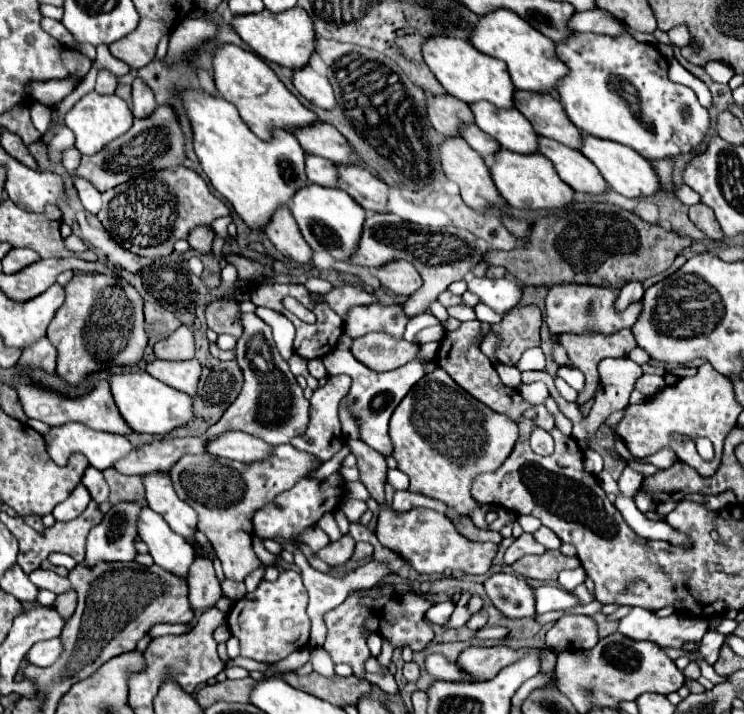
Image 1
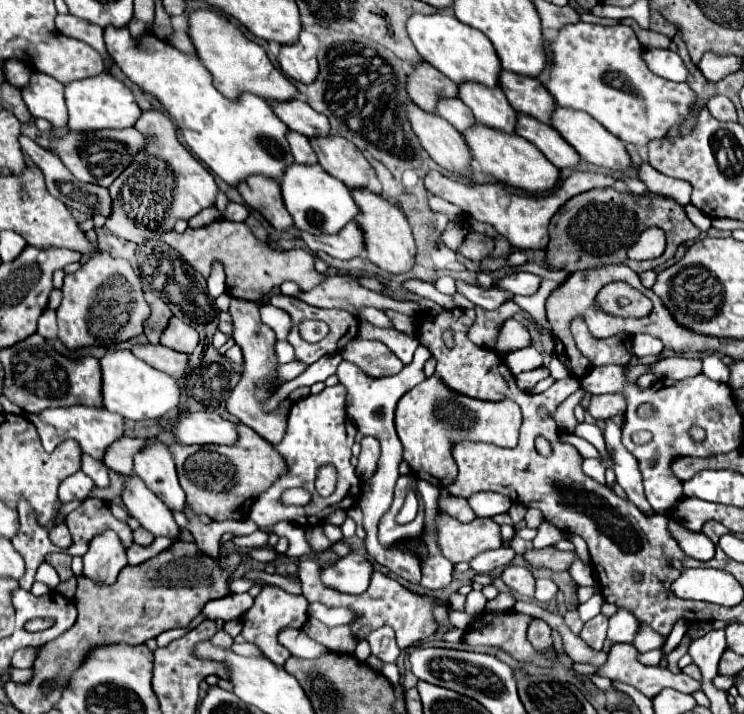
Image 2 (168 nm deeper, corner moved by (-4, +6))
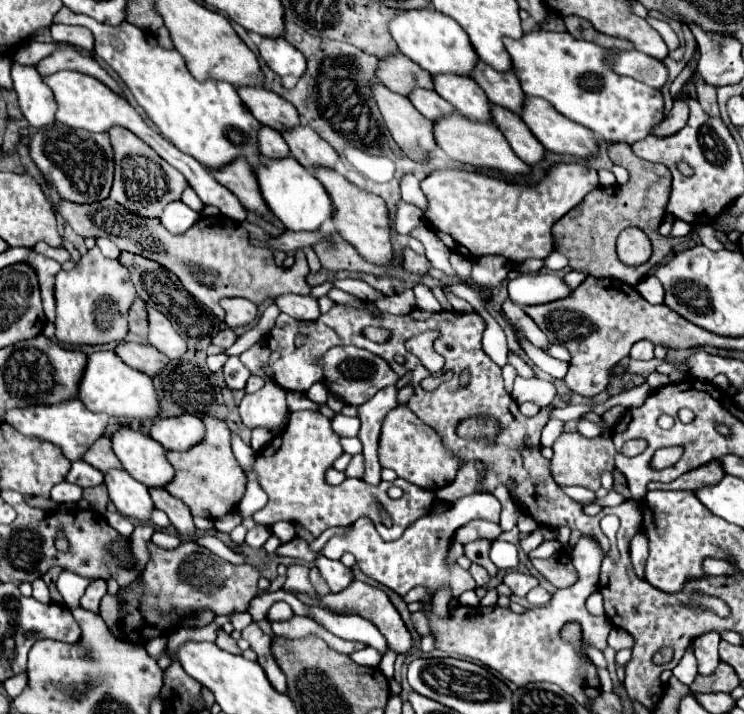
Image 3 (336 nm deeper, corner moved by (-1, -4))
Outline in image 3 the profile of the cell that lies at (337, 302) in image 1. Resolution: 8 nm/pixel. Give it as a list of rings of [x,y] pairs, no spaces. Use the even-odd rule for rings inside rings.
[[[43,178],[43,194],[53,204],[53,208],[63,216],[63,220],[83,238],[109,238],[119,250],[143,254],[171,270],[185,290],[207,308],[219,308],[219,300],[223,298],[247,298],[255,306],[261,306],[267,298],[283,296],[283,294],[309,294],[311,286],[305,276],[309,274],[307,256],[303,250],[295,252],[295,264],[291,268],[279,268],[273,260],[269,248],[255,248],[249,244],[249,234],[245,236],[245,228],[219,214],[219,216],[203,216],[195,222],[185,234],[173,236],[165,230],[159,220],[141,220],[141,216],[133,216],[125,212],[113,200],[101,200],[95,204],[73,204],[69,200],[61,200],[57,188]]]

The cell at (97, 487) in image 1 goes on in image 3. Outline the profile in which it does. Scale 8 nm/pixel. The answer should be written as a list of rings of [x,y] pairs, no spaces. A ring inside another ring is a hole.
[[[77,460],[77,462],[73,462],[73,466],[71,466],[71,470],[69,470],[69,474],[67,474],[65,480],[73,482],[73,484],[77,484],[81,488],[89,488],[89,486],[103,484],[105,476],[103,476],[103,472],[99,472],[93,466],[89,466],[87,462]]]

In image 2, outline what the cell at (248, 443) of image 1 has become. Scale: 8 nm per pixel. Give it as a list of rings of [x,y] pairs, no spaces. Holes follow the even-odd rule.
[[[192,412],[192,414],[178,414],[172,424],[172,434],[180,444],[234,444],[236,424],[230,420],[220,418],[216,412]]]

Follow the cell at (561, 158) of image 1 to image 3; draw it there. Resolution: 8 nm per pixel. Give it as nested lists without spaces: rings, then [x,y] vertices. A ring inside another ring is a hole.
[[[493,106],[493,122],[499,126],[503,136],[511,144],[513,152],[525,164],[535,166],[545,160],[543,144],[533,136],[533,132],[527,128],[527,124],[521,120],[521,116],[517,116],[501,106]]]

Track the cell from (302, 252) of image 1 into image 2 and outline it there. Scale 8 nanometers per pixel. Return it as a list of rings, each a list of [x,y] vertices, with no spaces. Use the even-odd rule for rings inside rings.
[[[248,176],[244,182],[240,182],[238,192],[242,194],[244,202],[256,208],[264,214],[264,218],[276,228],[276,230],[290,230],[294,226],[292,216],[288,214],[282,198],[280,198],[280,184],[272,178],[264,176]]]

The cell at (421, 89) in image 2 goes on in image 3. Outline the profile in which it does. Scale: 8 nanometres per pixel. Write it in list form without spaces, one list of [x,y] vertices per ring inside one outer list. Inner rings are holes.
[[[401,54],[383,58],[383,64],[377,74],[383,86],[401,96],[409,96],[415,88],[433,90],[433,78],[429,76],[429,72],[421,72],[417,64],[413,64],[407,56]]]

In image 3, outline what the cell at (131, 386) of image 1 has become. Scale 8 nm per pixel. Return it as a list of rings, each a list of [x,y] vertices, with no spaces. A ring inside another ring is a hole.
[[[113,350],[107,352],[95,352],[87,360],[87,368],[81,378],[79,386],[79,400],[91,410],[91,412],[103,412],[107,416],[115,418],[131,418],[131,420],[155,420],[159,418],[159,398],[157,390],[153,386],[153,380],[127,366],[119,360],[119,356]]]

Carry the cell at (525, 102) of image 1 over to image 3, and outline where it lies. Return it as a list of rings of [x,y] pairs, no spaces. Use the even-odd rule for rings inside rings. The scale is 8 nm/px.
[[[479,62],[473,70],[473,80],[485,90],[489,100],[497,106],[503,106],[515,114],[521,114],[525,108],[525,94],[515,72],[497,72],[485,62]]]

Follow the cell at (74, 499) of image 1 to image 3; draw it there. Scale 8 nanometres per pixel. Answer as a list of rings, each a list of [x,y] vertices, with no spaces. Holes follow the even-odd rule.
[[[61,482],[51,490],[51,500],[57,504],[77,504],[81,498],[83,498],[83,488],[71,482]]]

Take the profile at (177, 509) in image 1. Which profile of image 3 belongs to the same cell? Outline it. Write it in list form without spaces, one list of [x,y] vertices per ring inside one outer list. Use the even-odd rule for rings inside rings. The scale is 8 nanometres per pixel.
[[[121,428],[113,434],[111,442],[123,468],[147,488],[165,488],[173,480],[175,470],[165,458],[165,448],[149,434]]]

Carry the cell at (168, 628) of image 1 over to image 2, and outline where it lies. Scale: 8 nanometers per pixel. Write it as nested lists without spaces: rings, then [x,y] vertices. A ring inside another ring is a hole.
[[[230,594],[226,598],[220,600],[212,600],[206,604],[204,614],[208,620],[216,620],[222,618],[224,622],[240,618],[242,610],[248,610],[248,606],[252,606],[254,598],[250,594]]]

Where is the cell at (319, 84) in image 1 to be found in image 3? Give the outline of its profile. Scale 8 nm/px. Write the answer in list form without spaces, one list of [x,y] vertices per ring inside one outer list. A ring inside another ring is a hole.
[[[263,38],[261,46],[259,46],[259,54],[261,58],[267,62],[267,66],[279,74],[279,76],[295,76],[301,78],[307,70],[307,60],[305,56],[293,48],[285,38]]]

